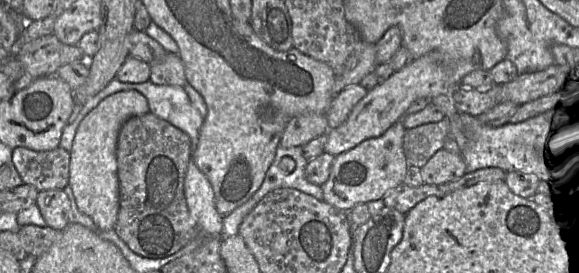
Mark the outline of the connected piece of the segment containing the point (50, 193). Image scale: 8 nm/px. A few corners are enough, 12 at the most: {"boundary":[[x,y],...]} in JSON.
{"boundary":[[62,189],[40,191],[36,204],[49,227],[70,224],[71,203]]}

